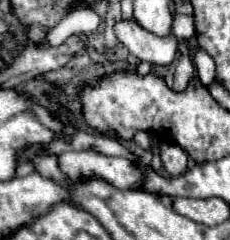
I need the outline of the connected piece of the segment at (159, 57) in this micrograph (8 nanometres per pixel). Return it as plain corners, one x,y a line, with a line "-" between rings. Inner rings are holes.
119,21
115,25
115,35
119,41
139,59
153,65
167,67
175,61
177,41
175,37
157,37
145,31
137,21

